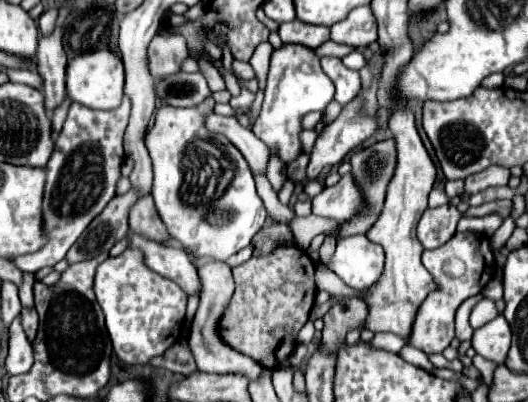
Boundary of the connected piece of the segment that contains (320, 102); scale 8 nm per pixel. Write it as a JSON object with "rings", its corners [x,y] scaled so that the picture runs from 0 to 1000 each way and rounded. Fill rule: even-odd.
{"rings":[[[536,109],[513,134],[502,249],[498,249],[494,284],[479,313],[483,338],[491,338],[506,363],[525,368],[532,398],[547,408],[574,378],[566,353],[570,294],[593,274],[612,279],[619,259],[631,249],[631,234],[634,234],[634,209],[612,179],[597,124],[566,109]]]}

